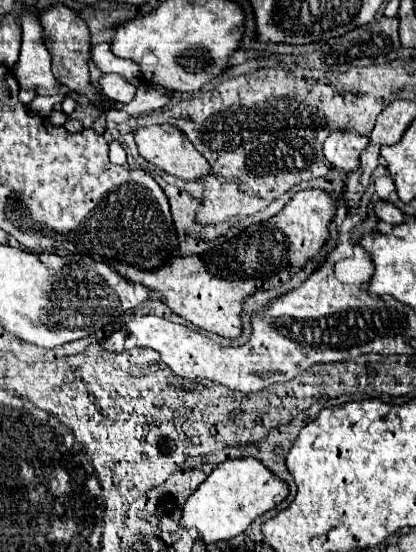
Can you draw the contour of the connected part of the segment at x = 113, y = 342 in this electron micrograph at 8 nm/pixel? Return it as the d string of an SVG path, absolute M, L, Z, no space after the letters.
M115 331L115 333L111 333L111 335L101 343L101 347L107 349L107 351L123 351L125 337L127 337L125 331Z

